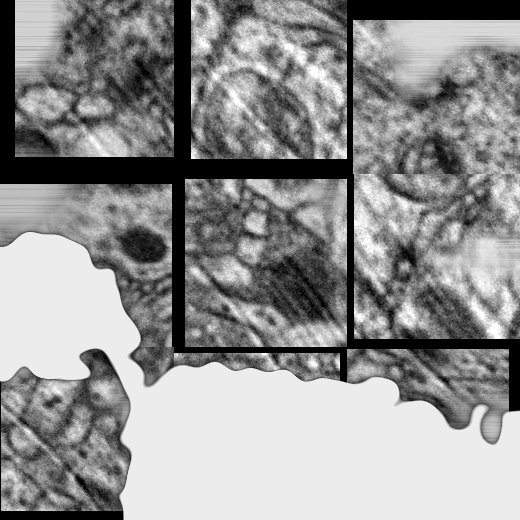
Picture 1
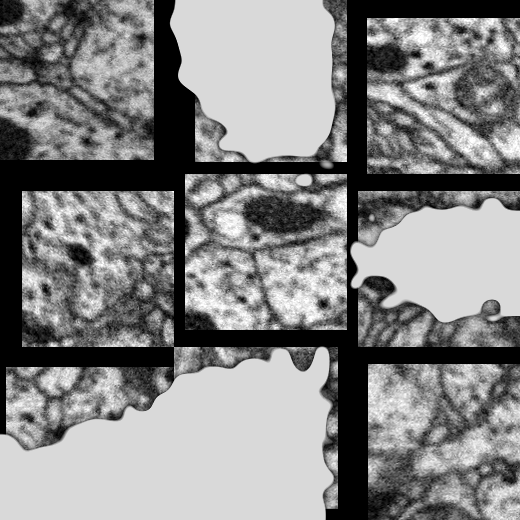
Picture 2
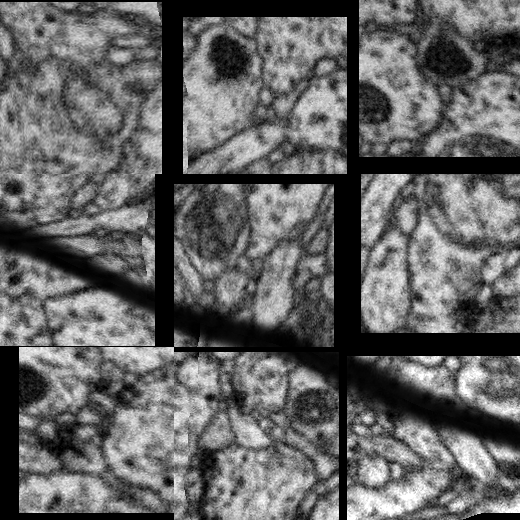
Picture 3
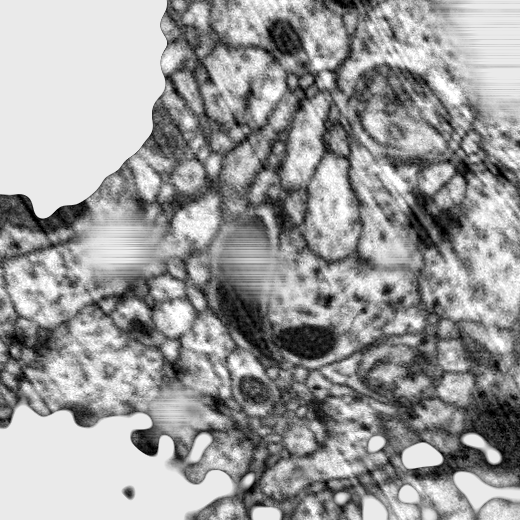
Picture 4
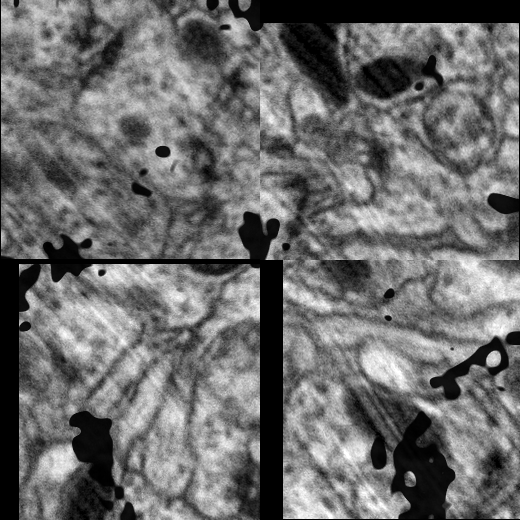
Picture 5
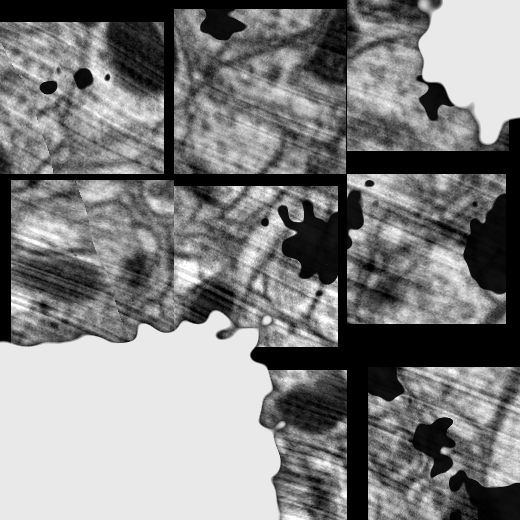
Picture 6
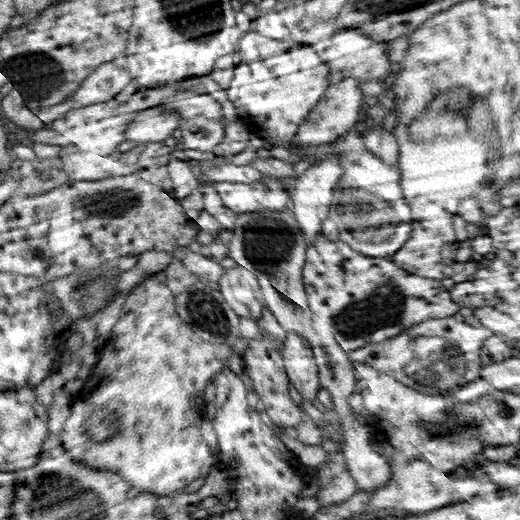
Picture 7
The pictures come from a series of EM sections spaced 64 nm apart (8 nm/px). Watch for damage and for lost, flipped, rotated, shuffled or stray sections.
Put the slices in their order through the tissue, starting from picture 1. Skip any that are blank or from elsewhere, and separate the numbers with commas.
1, 2, 3, 4, 5, 6, 7

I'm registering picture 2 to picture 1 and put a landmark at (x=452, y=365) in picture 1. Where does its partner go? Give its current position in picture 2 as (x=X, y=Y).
(x=403, y=64)

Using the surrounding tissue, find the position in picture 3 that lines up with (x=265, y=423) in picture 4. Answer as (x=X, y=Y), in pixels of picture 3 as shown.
(x=324, y=440)

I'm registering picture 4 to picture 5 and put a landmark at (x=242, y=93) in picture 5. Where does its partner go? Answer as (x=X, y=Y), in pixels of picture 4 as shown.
(x=184, y=376)

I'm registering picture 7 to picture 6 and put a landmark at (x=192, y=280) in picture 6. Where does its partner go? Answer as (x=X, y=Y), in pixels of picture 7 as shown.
(x=246, y=205)

